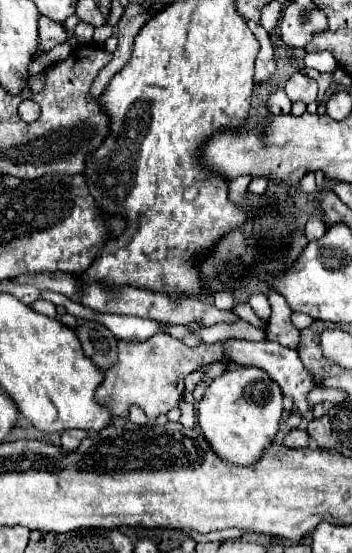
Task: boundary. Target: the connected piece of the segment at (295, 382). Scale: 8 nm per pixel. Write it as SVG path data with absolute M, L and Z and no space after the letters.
M225 341L225 355L229 355L229 359L233 359L235 365L247 365L247 367L259 367L263 369L279 387L281 387L281 393L291 397L295 407L305 413L309 409L309 403L307 403L307 395L309 391L315 387L313 383L313 375L309 375L309 371L305 369L305 365L301 363L299 355L295 349L287 349L275 341Z

